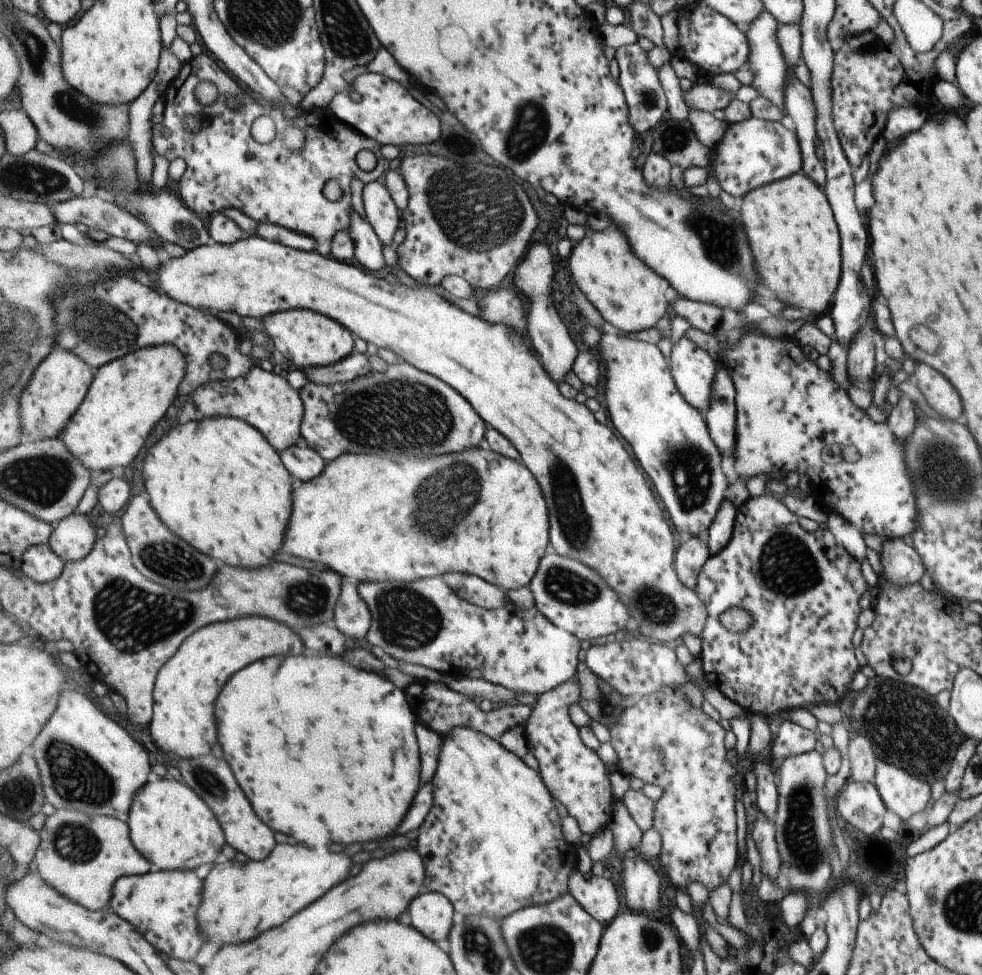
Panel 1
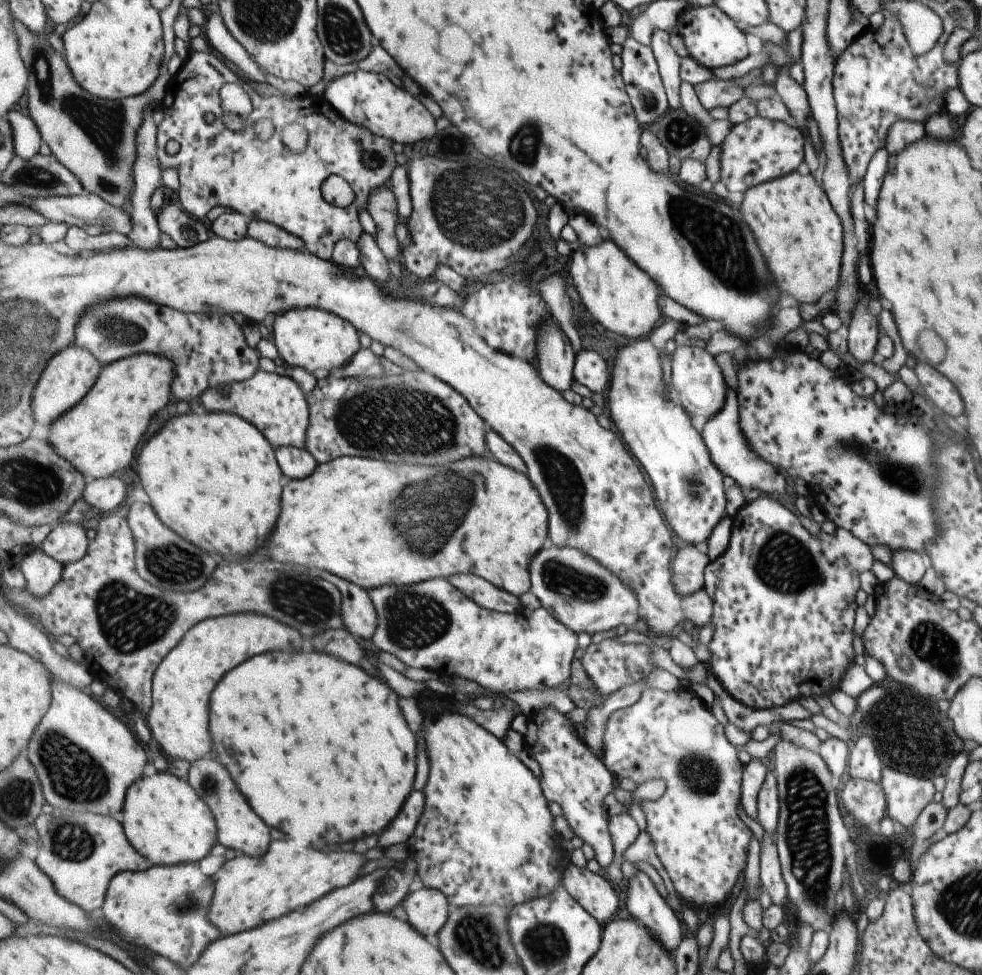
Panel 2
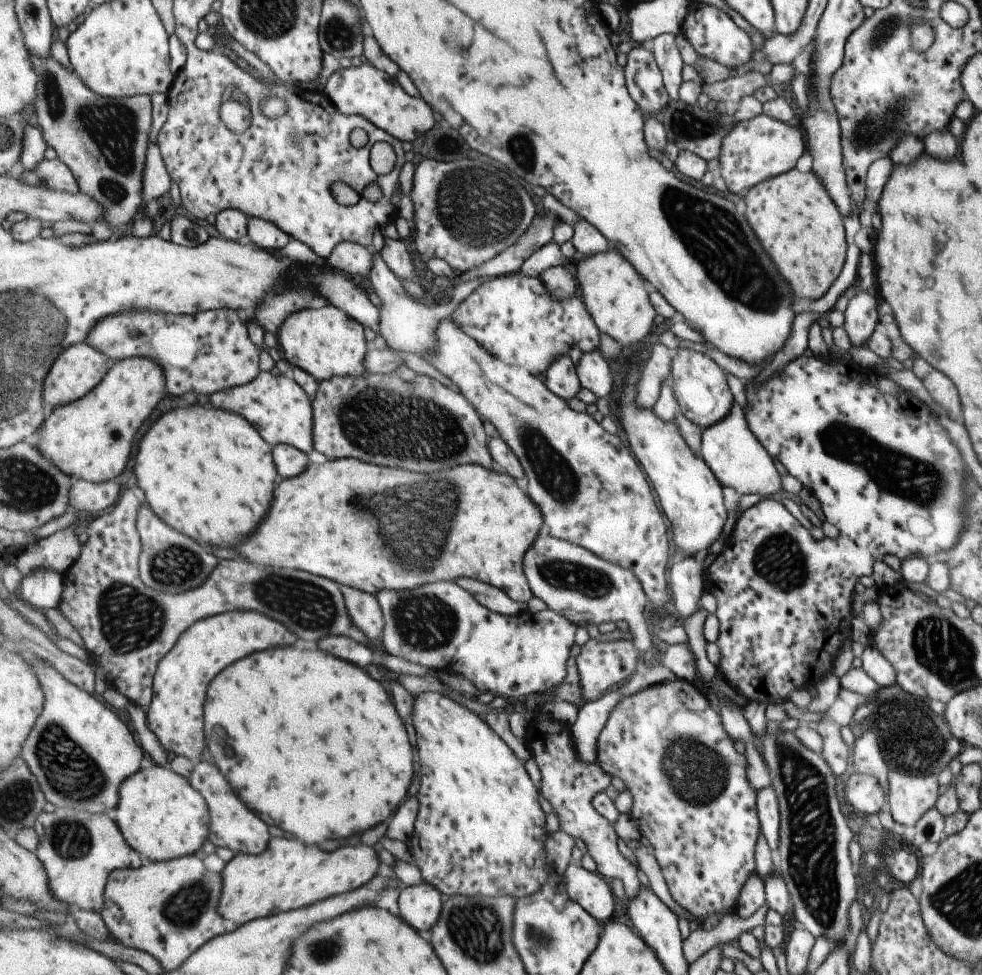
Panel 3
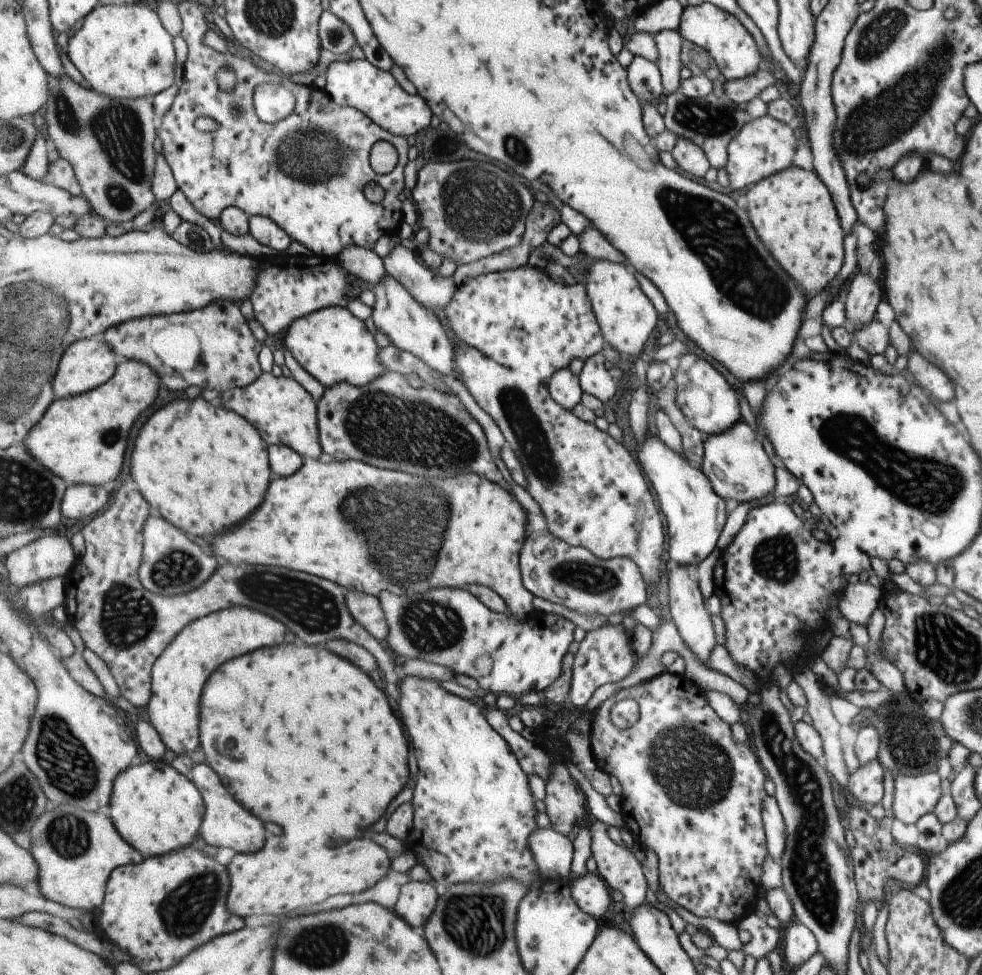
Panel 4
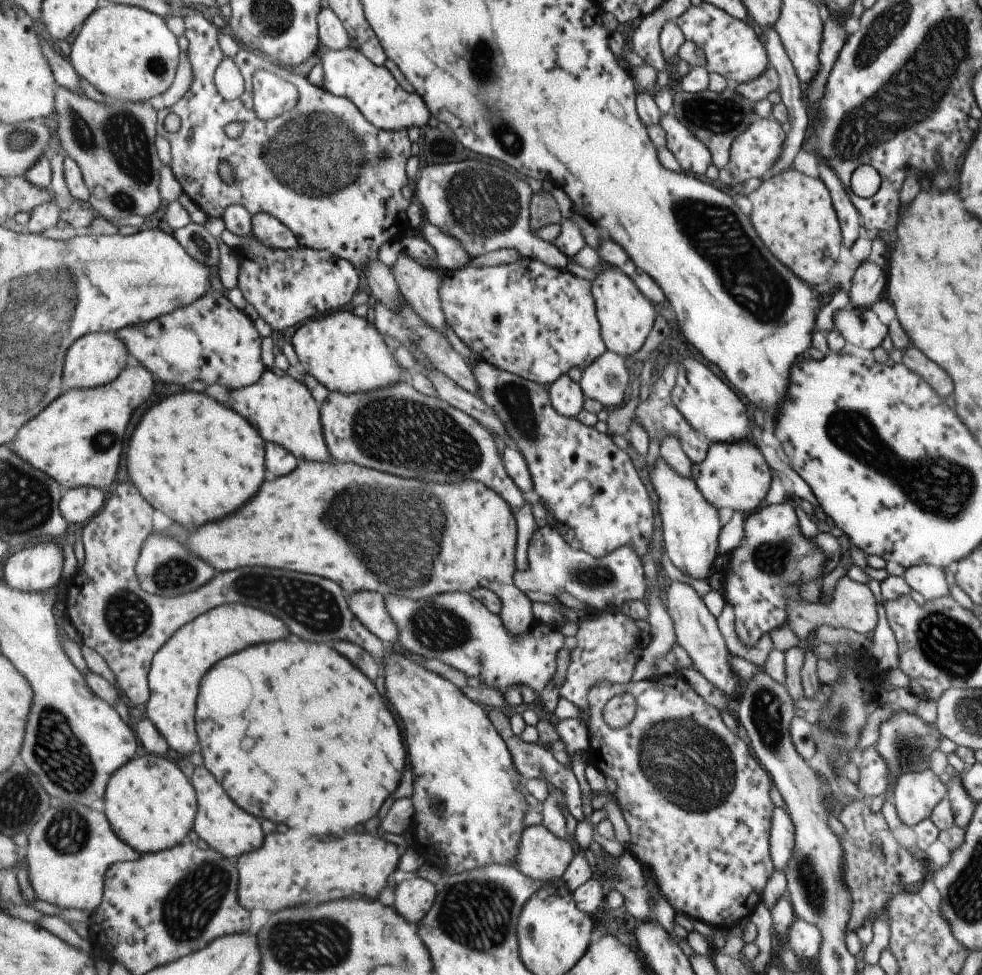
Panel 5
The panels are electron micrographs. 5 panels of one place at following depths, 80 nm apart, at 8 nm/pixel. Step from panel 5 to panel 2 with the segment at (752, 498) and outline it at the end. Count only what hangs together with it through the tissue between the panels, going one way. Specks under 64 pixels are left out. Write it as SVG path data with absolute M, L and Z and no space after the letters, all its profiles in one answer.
M729 387L727 404L719 414L709 419L703 427L702 435L711 451L714 463L722 472L732 477L743 491L757 489L760 490L761 494L781 495L786 489L785 476L754 452L747 450L748 446L745 444L741 432L740 410L738 392Z

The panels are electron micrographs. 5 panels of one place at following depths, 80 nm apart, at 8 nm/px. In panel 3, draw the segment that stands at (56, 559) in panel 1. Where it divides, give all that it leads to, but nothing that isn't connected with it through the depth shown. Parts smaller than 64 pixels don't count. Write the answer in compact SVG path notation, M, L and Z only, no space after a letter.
M36 568L16 582L22 599L38 611L59 606L64 591L64 576L54 568Z

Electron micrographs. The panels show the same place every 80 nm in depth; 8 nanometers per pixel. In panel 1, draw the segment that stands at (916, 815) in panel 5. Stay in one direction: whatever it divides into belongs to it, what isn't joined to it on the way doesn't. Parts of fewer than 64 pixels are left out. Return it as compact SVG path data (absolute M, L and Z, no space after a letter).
M876 759L871 782L886 810L897 814L900 820L921 812L929 802L930 785L891 763Z

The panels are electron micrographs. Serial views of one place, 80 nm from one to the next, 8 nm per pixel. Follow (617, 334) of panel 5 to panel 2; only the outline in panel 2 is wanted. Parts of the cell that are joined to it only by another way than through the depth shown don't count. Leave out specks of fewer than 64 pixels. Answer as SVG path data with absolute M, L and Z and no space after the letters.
M602 240L593 246L578 245L571 260L572 282L589 314L606 330L627 338L641 338L657 326L663 316L659 304L663 290L647 272L637 268L637 264L613 240Z

